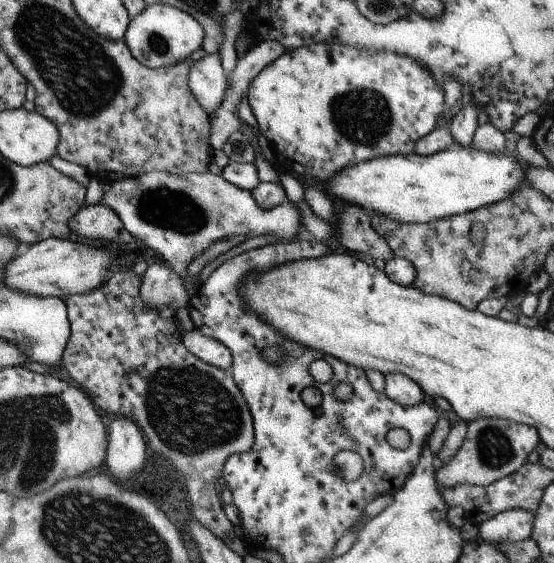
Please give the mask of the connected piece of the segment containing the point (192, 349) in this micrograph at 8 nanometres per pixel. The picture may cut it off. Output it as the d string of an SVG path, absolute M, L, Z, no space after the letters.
M194 328L184 332L181 341L190 354L206 364L222 370L230 368L230 351L217 340L205 337L198 329Z

